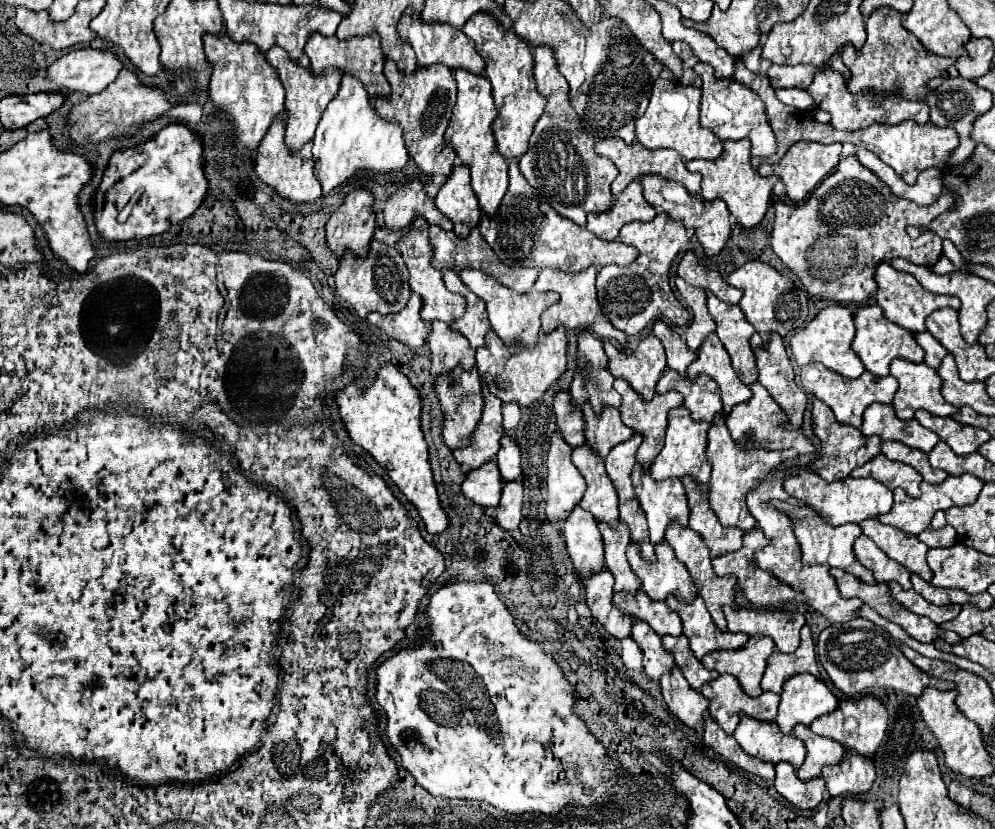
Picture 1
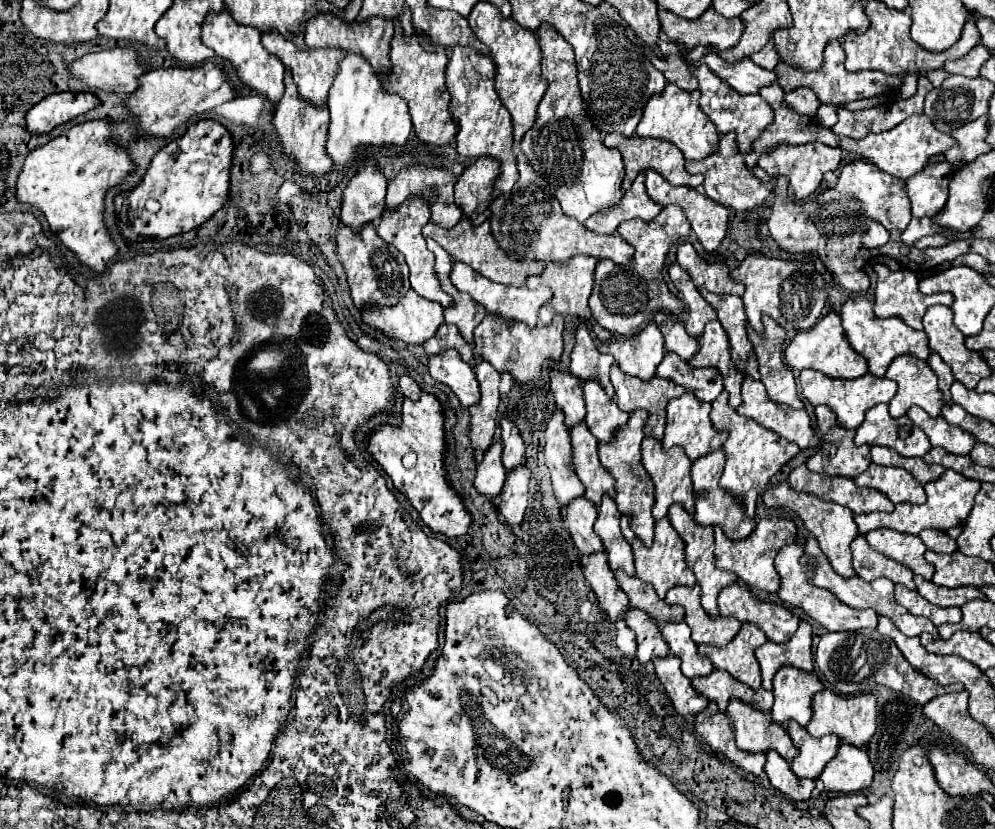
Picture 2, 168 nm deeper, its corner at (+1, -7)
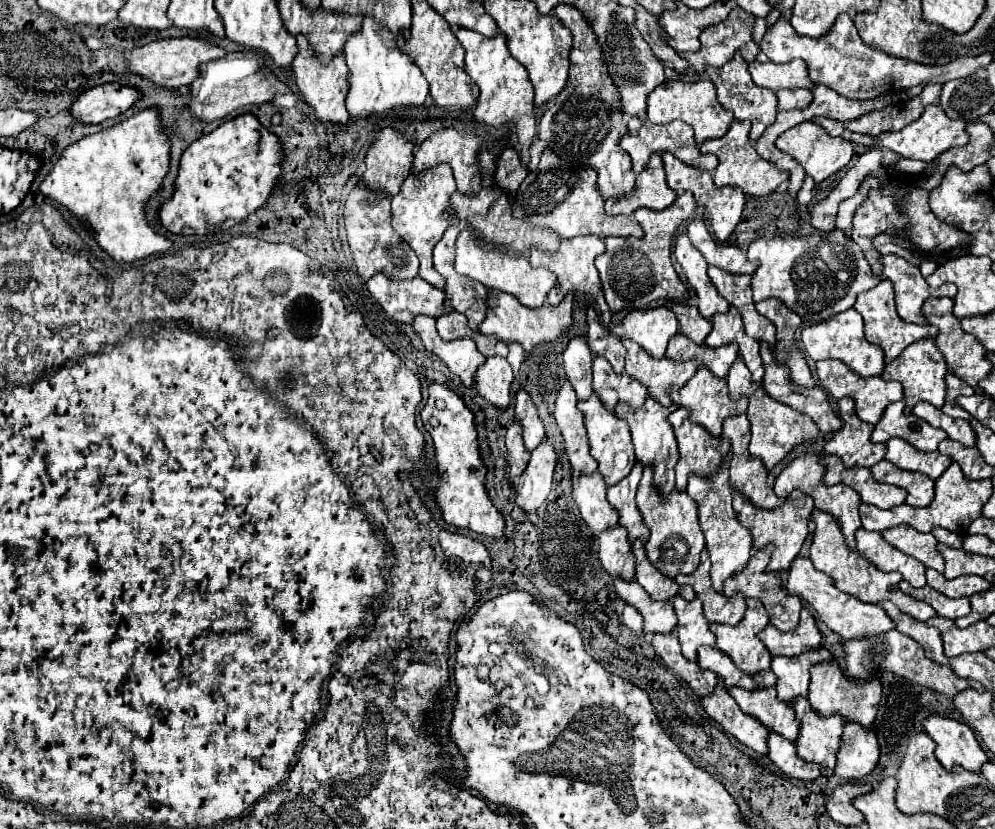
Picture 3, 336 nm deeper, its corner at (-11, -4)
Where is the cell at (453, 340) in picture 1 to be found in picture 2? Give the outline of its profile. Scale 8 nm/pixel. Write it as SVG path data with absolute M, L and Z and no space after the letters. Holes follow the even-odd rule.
M441 324L441 328L437 330L437 334L433 336L433 338L429 338L425 344L423 344L423 348L425 348L425 352L429 354L429 356L435 356L435 352L445 352L445 350L457 350L459 354L463 354L463 358L465 358L465 354L467 354L467 358L465 360L469 360L471 364L475 364L477 360L469 354L469 346L467 346L467 342L461 338L461 334L459 334L459 330L455 328L455 326L449 326L449 324Z

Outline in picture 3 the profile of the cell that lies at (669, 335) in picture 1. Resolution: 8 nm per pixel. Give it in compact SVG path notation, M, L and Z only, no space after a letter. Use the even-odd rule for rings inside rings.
M665 303L667 309L671 309L677 315L679 321L679 331L685 333L691 341L695 343L705 343L705 337L709 335L711 329L711 321L701 317L699 309L695 305L687 305L687 303Z

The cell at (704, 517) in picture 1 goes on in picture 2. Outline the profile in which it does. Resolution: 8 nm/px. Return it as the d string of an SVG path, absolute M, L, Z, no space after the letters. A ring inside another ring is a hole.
M717 450L713 454L707 454L703 456L701 460L695 460L695 464L691 466L691 480L693 480L693 498L695 498L695 522L701 524L701 526L719 526L725 536L733 542L737 540L743 540L747 538L753 528L755 528L755 520L747 518L743 512L741 512L741 504L737 504L737 500L727 494L725 490L719 488L719 476L723 472L723 464L725 464L725 454L723 450Z

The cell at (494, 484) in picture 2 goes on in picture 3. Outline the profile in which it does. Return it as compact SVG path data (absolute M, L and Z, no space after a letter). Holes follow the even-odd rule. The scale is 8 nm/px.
M513 421L507 427L505 445L507 445L507 451L509 451L509 467L511 467L509 479L515 479L517 475L521 475L525 471L525 465L529 463L529 451L525 449L519 421Z

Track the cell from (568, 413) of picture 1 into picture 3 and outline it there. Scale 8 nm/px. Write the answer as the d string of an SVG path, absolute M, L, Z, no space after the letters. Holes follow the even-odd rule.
M585 335L573 337L567 345L567 349L563 351L563 359L565 359L567 379L571 381L577 397L579 399L589 397L593 393L593 387L591 387L591 361L593 361L593 355L589 351L587 337Z

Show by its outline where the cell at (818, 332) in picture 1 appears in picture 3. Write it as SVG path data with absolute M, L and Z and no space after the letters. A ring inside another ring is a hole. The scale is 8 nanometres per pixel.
M847 309L843 313L833 315L831 319L823 321L823 323L805 327L801 331L801 341L803 341L805 353L813 361L819 361L819 359L841 359L843 363L847 363L861 377L875 377L875 375L881 375L883 369L885 369L883 349L877 347L877 345L871 345L863 337L863 317L855 309Z

